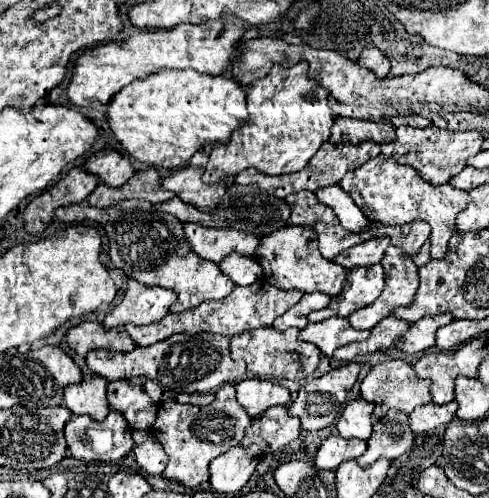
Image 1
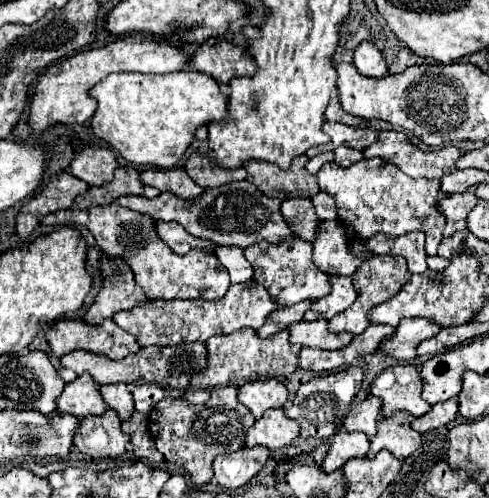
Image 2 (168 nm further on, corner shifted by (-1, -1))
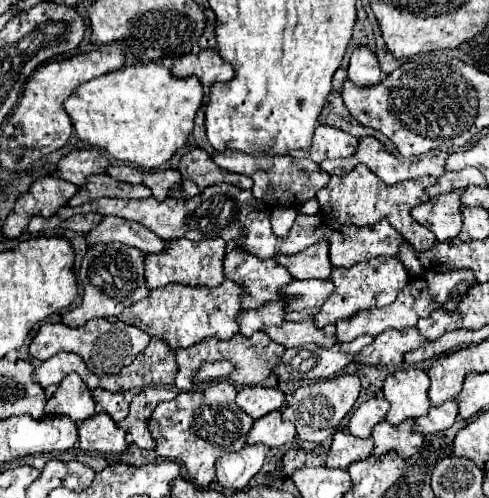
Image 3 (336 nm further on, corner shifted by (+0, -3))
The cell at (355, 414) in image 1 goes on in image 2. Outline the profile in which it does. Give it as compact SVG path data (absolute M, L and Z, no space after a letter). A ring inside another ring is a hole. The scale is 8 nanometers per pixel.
M369 396L367 400L363 400L361 404L351 408L343 426L349 432L359 430L359 432L365 432L369 438L373 438L375 430L377 430L379 414L381 414L381 400L375 398L375 396Z

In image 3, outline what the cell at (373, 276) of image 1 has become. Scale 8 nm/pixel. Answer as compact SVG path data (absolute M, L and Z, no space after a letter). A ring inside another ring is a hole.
M294 280L288 288L284 288L284 294L298 296L288 302L288 320L300 322L316 316L332 292L334 284L330 280Z

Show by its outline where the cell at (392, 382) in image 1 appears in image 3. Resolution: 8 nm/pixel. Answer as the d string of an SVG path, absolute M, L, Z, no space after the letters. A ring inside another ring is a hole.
M404 368L386 376L382 392L390 402L386 420L400 424L408 418L420 418L428 412L430 400L426 396L430 388L428 374L420 368Z

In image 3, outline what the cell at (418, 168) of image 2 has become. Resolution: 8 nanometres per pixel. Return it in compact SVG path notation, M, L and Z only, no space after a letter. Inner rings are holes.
M370 136L360 138L356 154L334 160L334 174L344 176L344 172L350 172L356 164L366 164L386 184L396 184L402 180L414 180L424 176L440 178L446 172L444 158L424 156L414 162L402 162L398 156L390 154L380 140Z

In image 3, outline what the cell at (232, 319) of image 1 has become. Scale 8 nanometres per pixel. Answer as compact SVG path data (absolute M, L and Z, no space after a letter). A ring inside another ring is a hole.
M224 280L220 288L184 288L178 284L168 284L168 288L152 290L148 298L136 302L132 308L126 308L118 316L118 320L142 328L152 338L164 340L172 350L192 348L206 338L230 340L234 334L240 332L236 318L244 310L244 294L244 286L232 280Z

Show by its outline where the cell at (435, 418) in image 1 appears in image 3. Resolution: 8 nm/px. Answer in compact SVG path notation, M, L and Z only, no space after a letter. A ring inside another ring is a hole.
M448 400L444 402L442 406L432 406L430 412L422 418L416 418L416 432L420 434L432 434L432 432L440 432L440 430L446 430L454 424L458 416L458 406L454 400Z

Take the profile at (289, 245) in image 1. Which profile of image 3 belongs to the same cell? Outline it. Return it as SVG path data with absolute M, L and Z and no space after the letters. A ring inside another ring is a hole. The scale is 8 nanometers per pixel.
M240 248L226 254L224 270L226 278L248 288L250 298L244 300L244 310L254 310L270 302L288 300L288 296L282 294L282 288L294 280L288 268L276 264L276 260L260 260Z

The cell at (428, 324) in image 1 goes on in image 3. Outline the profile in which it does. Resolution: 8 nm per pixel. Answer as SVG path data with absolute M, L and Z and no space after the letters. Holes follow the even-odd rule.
M404 328L404 330L384 330L374 342L362 348L356 356L360 364L386 364L386 366L400 366L404 362L404 354L408 350L420 348L428 340L418 332L418 328Z

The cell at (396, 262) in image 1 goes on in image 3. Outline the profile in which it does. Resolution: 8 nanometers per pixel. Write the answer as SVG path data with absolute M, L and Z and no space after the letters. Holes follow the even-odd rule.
M372 258L364 264L356 264L352 268L334 268L332 282L334 282L334 294L326 300L324 308L314 316L314 322L318 328L324 328L328 324L336 324L338 320L352 318L356 312L374 308L374 306L388 306L396 300L398 292L408 284L408 272L400 264L400 260L394 258Z

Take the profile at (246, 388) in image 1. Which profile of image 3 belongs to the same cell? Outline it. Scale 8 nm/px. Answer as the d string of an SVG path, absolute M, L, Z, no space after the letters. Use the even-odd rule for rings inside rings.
M252 386L242 388L236 396L236 404L254 420L262 418L268 412L280 410L284 404L284 392L278 388L264 388L264 386Z

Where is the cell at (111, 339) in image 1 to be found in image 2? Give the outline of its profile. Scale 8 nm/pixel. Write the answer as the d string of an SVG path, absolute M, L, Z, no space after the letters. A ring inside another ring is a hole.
M111 318L101 322L101 326L93 326L93 324L85 324L83 320L59 320L55 322L47 332L45 332L45 338L47 338L47 344L53 352L53 356L61 358L63 354L69 354L73 350L87 350L87 352L97 352L97 354L103 354L111 360L121 360L129 354L135 354L141 346L139 342L125 330L121 330Z

